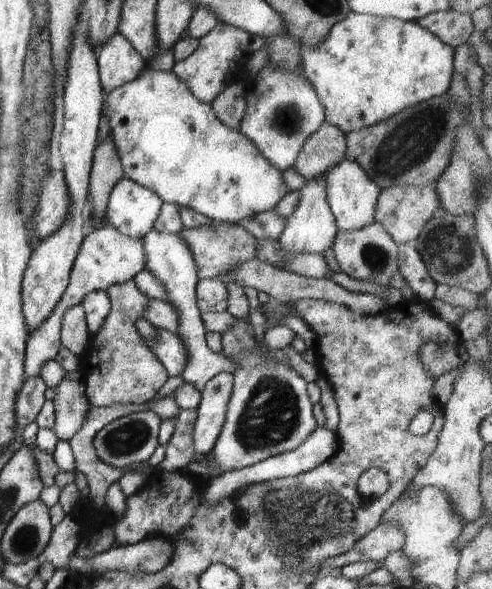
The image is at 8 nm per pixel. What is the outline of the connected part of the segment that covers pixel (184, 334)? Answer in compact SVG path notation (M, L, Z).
M153 230L143 241L146 253L145 269L153 272L160 282L165 284L169 299L168 302L178 311L179 333L177 334L186 345L188 362L182 379L192 385L198 392L202 392L207 382L221 372L234 372L235 366L222 354L214 354L205 343L205 326L201 319L201 312L195 303L195 288L199 283L198 269L190 247L178 234L162 234Z

